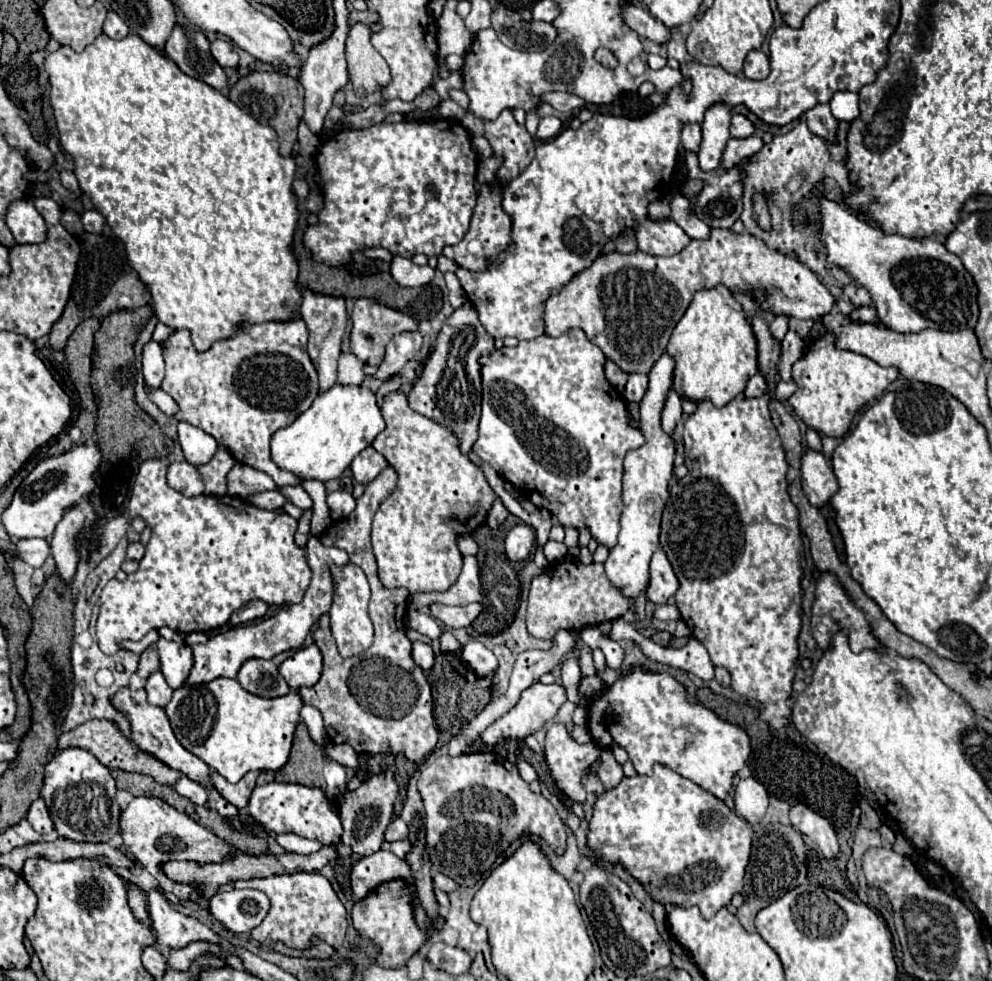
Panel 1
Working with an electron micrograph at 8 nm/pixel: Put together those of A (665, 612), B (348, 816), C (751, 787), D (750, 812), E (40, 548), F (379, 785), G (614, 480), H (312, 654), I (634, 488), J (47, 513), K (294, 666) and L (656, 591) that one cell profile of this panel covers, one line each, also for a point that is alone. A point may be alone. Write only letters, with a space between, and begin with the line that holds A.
A
B F
C D
E
G
H K
I
J
L

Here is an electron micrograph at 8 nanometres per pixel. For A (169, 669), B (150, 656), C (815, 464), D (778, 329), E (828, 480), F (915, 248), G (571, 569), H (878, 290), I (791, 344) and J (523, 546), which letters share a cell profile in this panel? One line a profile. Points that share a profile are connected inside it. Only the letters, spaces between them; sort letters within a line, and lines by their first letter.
A
B
C E
D
F H
G
I
J

